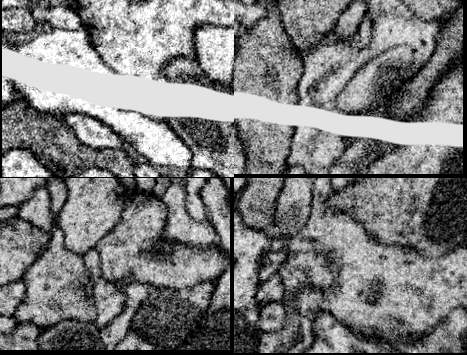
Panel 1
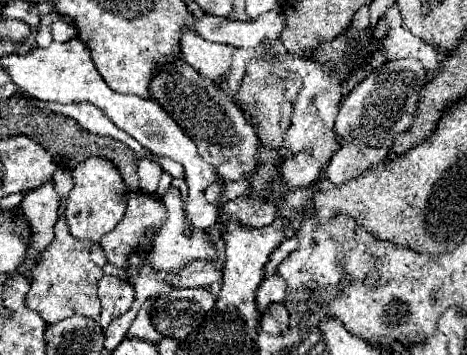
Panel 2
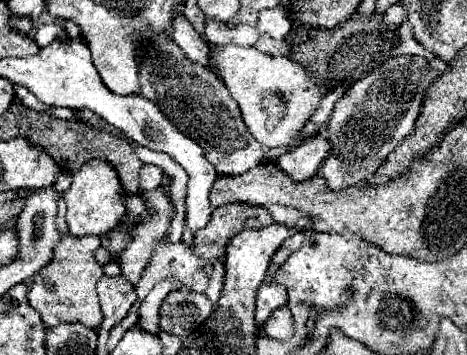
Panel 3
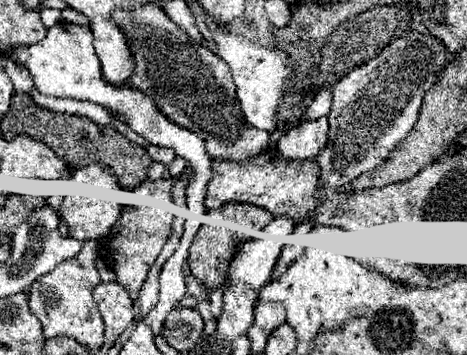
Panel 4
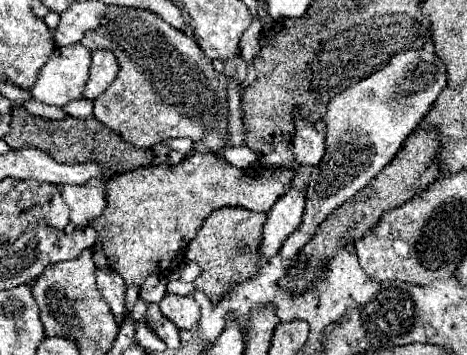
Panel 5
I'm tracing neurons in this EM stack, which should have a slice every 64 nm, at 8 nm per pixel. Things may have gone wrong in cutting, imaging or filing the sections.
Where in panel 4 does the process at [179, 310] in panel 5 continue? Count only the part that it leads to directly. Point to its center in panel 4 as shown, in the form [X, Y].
[184, 327]

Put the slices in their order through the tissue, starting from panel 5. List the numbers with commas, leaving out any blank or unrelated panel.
5, 4, 3, 2, 1

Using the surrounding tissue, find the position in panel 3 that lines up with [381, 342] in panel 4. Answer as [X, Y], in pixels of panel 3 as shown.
[384, 325]

